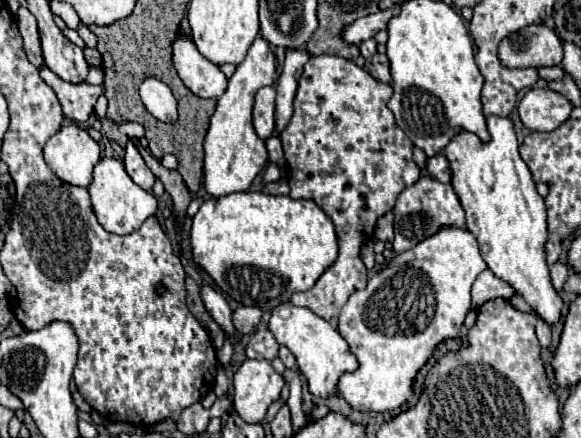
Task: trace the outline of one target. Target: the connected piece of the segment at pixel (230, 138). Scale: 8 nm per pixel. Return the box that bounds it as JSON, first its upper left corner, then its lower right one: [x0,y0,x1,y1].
[203,32,275,198]

